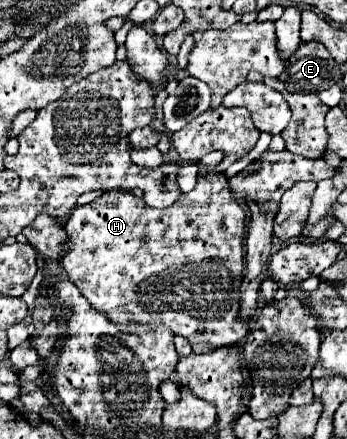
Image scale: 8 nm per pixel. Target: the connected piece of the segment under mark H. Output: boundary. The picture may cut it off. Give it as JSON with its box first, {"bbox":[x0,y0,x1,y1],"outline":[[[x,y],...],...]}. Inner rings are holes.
{"bbox":[61,174,249,354],"outline":[[[223,174],[199,178],[191,192],[181,194],[181,198],[165,210],[149,208],[143,198],[137,198],[127,190],[107,190],[91,204],[77,206],[71,212],[65,224],[67,242],[61,266],[89,304],[107,312],[107,318],[115,324],[125,326],[129,322],[141,322],[151,328],[165,324],[173,334],[185,336],[195,354],[205,354],[221,346],[231,346],[249,332],[249,322],[239,318],[239,286],[245,269],[245,228],[245,212],[233,198]],[[187,264],[193,264],[195,272],[165,272]]]}

